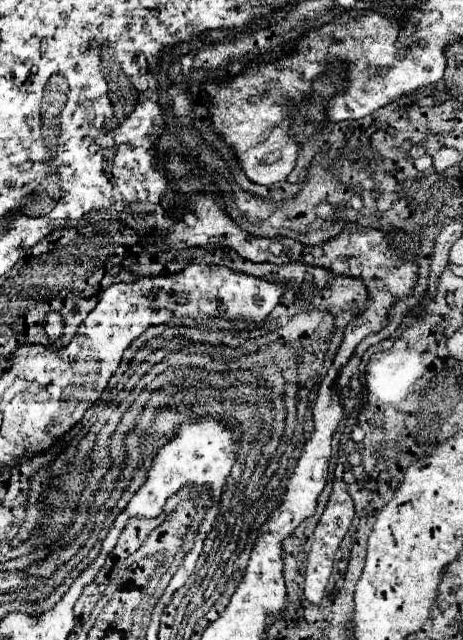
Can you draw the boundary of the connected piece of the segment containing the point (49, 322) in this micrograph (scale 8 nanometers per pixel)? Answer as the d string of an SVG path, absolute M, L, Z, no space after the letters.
M48 312L48 314L44 316L44 320L42 320L42 326L44 326L44 334L46 334L52 342L60 340L62 334L64 334L64 320L62 320L60 312Z

